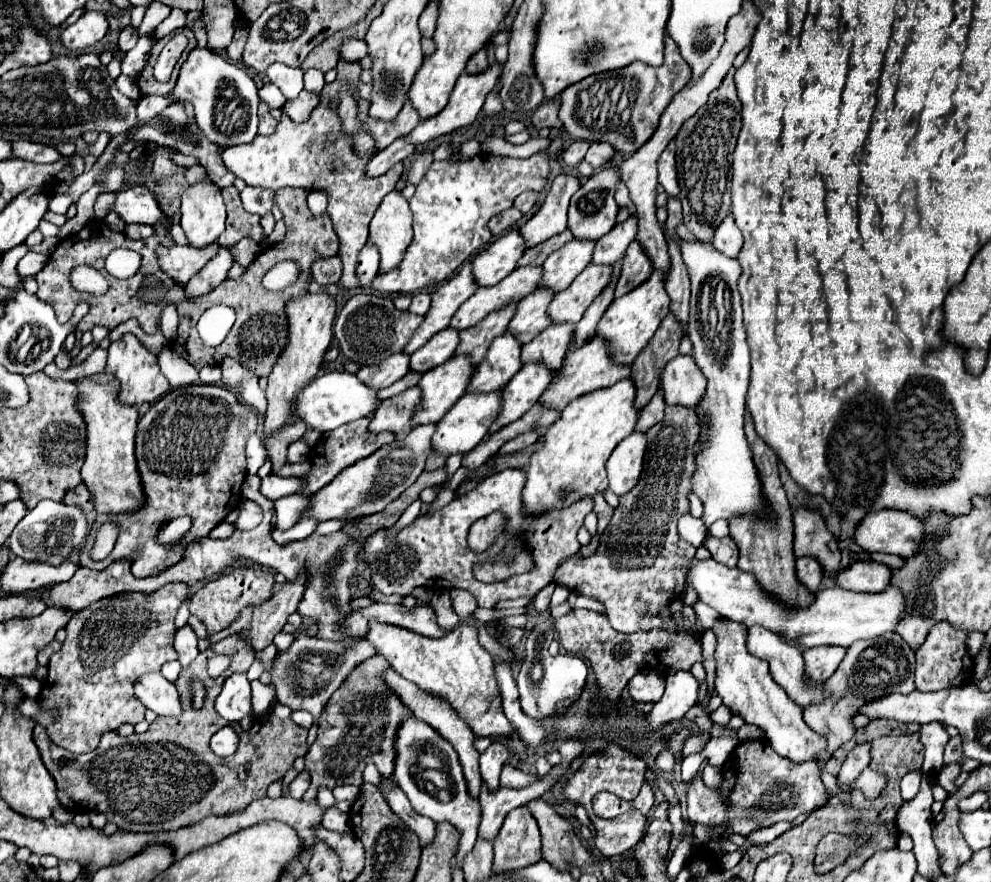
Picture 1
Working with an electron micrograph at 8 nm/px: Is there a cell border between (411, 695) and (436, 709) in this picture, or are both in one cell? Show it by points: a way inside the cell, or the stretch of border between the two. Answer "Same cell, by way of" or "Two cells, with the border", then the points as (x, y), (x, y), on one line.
Same cell, by way of (425, 701)

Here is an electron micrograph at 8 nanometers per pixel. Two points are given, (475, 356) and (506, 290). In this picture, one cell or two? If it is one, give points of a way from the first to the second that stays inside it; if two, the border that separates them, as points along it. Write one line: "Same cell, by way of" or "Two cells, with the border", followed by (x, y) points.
Two cells, with the border (460, 332), (473, 327), (473, 325), (479, 323), (489, 313), (499, 311), (499, 309), (511, 303), (516, 304)

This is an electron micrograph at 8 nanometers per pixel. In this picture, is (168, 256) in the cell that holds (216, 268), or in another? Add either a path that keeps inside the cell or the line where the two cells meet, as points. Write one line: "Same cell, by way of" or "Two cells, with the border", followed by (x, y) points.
Two cells, with the border (184, 286), (193, 275), (199, 273), (215, 257), (220, 246)

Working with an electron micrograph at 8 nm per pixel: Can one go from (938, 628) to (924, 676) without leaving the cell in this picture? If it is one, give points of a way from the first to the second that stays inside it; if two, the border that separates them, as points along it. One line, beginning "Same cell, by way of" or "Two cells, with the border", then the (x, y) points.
Same cell, by way of (928, 652)

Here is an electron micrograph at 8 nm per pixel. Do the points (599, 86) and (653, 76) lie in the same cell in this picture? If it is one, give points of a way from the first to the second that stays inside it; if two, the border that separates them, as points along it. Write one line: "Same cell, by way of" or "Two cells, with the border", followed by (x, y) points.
Same cell, by way of (597, 84), (611, 73)

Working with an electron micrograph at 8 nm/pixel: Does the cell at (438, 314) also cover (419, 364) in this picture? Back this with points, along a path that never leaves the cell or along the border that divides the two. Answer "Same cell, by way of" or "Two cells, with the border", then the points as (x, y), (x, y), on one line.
Two cells, with the border (410, 356), (417, 349), (425, 345), (433, 335), (448, 328)

